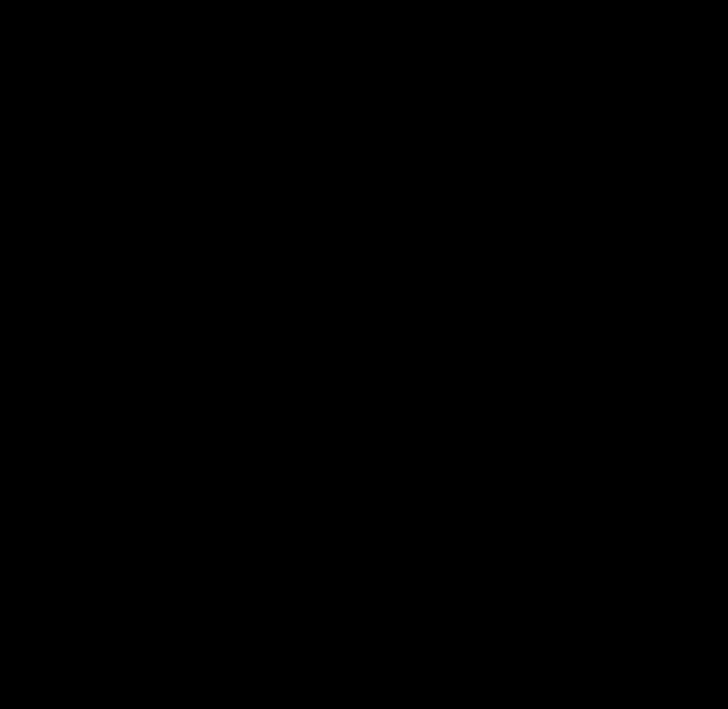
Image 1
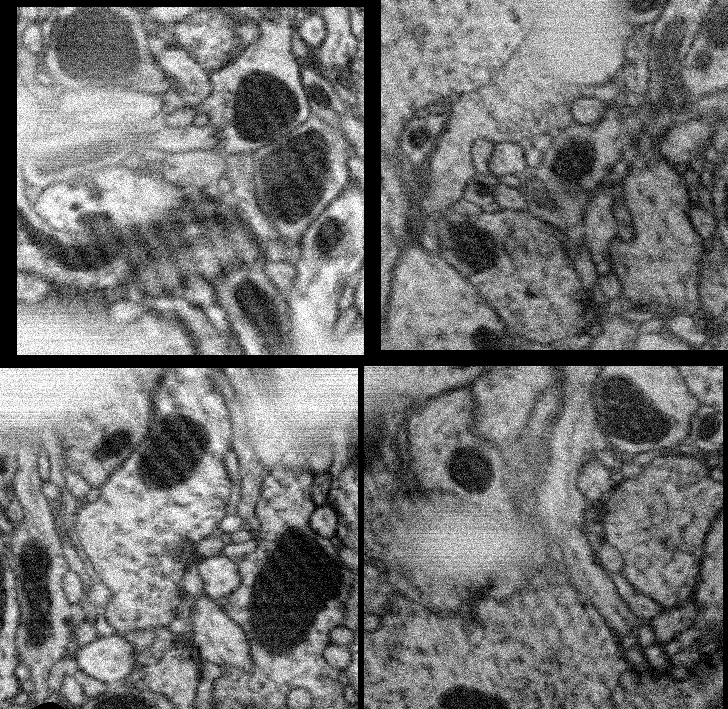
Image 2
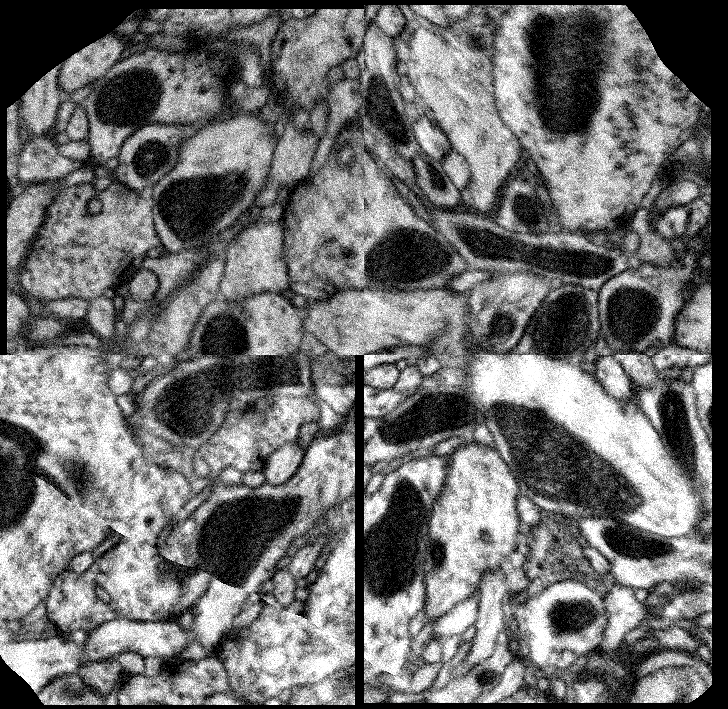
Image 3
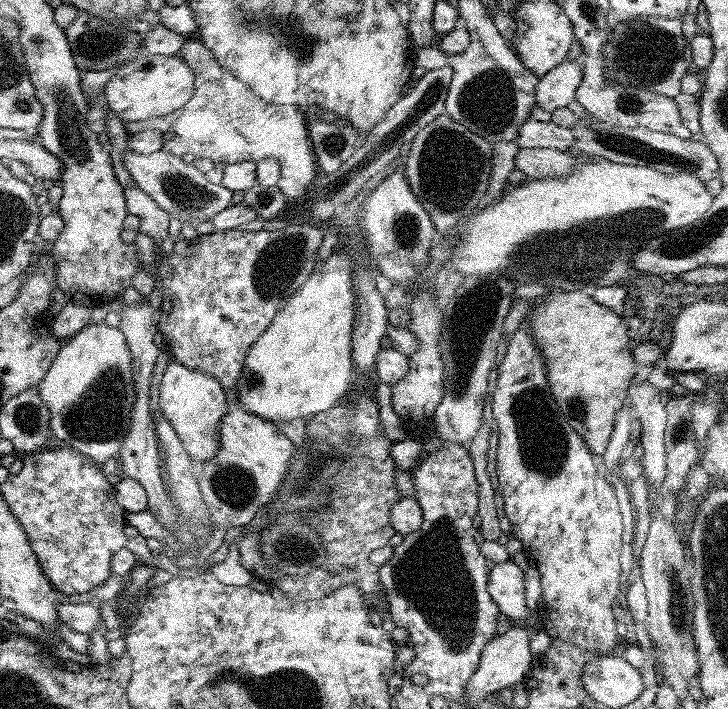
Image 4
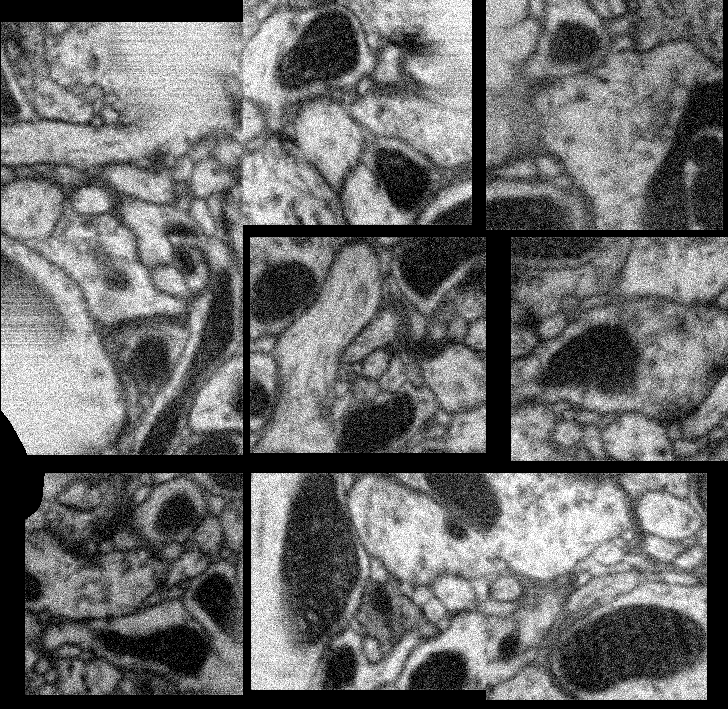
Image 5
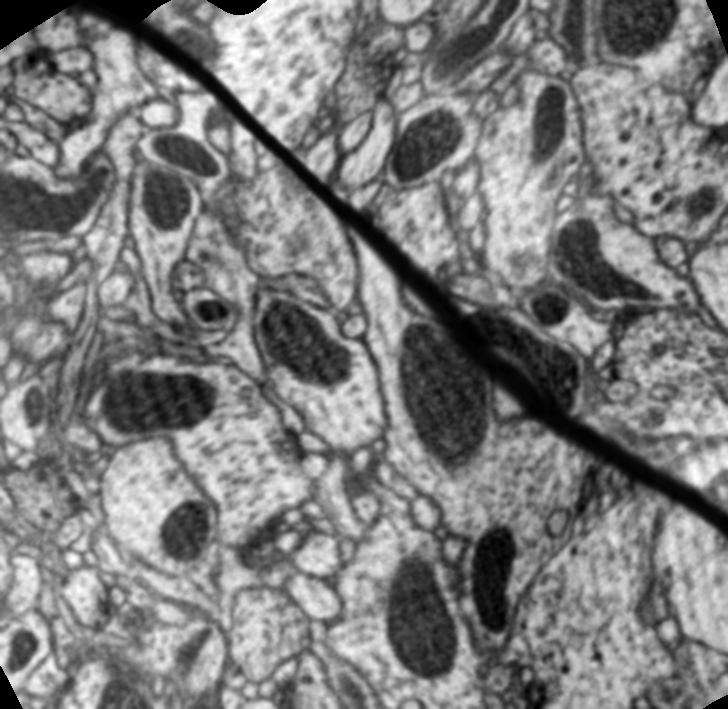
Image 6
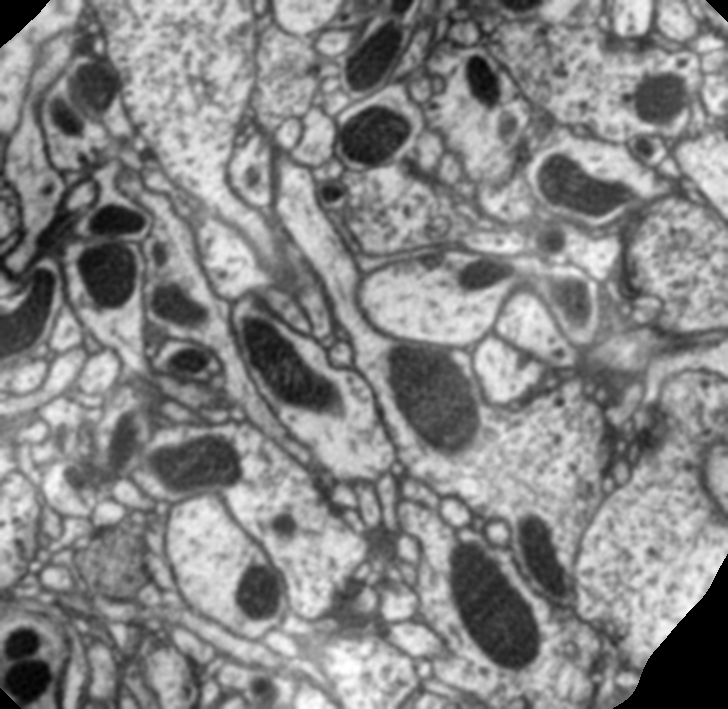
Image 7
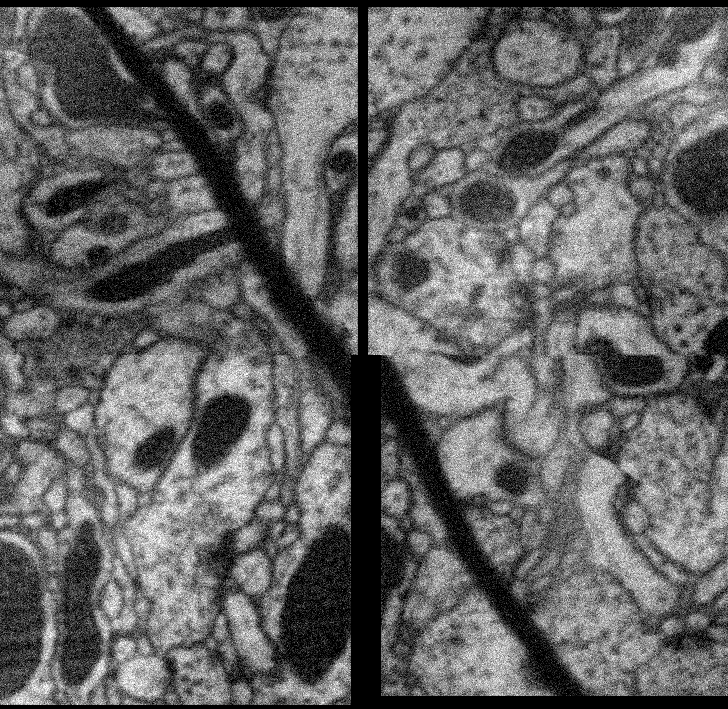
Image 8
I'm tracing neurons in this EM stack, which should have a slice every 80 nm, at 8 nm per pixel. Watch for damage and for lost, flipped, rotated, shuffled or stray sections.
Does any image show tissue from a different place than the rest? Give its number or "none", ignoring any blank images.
none

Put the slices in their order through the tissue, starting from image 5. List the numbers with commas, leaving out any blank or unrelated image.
5, 3, 4, 2, 8, 7, 6

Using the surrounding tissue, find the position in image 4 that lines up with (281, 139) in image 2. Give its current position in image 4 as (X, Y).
(470, 133)

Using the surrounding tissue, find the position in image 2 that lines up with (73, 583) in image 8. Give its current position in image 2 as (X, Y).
(30, 568)

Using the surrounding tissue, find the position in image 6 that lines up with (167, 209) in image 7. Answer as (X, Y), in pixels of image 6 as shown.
(239, 168)

